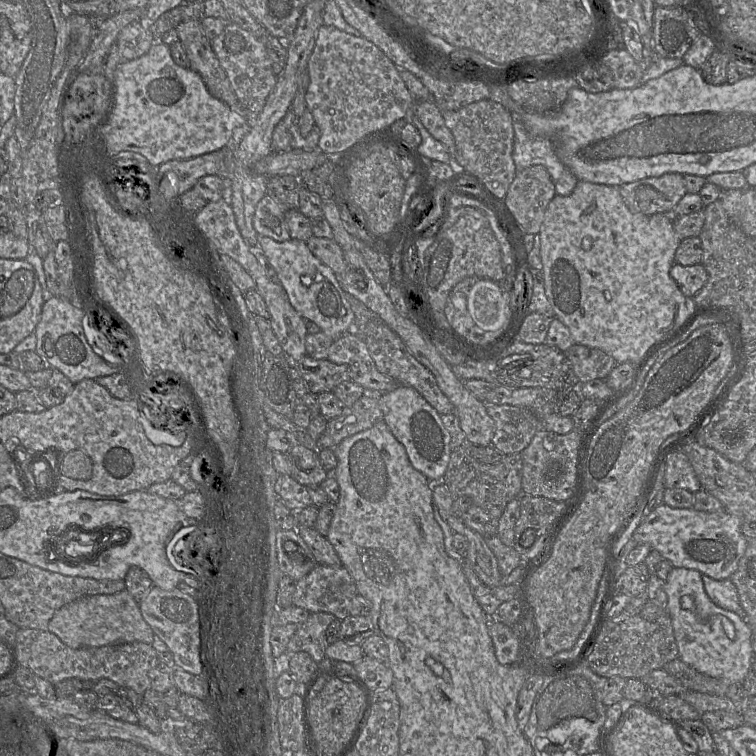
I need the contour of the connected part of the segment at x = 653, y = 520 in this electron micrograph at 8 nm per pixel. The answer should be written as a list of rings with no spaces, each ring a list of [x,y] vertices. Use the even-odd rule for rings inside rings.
[[[664,503],[657,506],[640,522],[632,535],[639,544],[649,544],[668,559],[673,567],[695,569],[715,580],[728,579],[736,571],[738,563],[745,553],[749,539],[742,533],[738,517],[724,511],[705,512],[694,508],[672,508]]]

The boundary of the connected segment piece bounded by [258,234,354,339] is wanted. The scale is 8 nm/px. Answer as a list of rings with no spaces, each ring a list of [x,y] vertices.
[[[258,234],[259,247],[275,270],[289,302],[305,320],[317,324],[321,331],[336,339],[348,332],[354,322],[354,313],[335,273],[309,250],[305,241],[290,238],[277,242]]]

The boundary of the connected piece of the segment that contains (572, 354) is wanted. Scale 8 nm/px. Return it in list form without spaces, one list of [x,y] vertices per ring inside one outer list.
[[[574,344],[563,353],[571,363],[580,383],[593,379],[605,379],[617,364],[604,351],[580,344]]]

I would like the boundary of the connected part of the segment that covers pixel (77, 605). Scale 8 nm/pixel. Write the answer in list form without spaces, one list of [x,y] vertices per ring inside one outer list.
[[[125,589],[115,594],[83,596],[57,610],[48,630],[73,649],[143,642],[152,644],[154,632],[144,620],[138,602]]]

